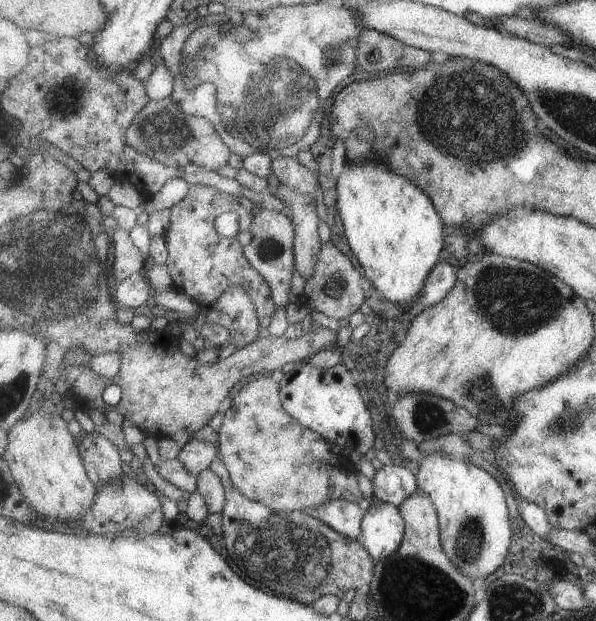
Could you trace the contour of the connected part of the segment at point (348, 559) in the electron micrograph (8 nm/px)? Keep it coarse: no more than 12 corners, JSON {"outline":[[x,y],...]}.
{"outline":[[231,483],[221,514],[232,567],[306,605],[371,583],[362,541],[276,511]]}

